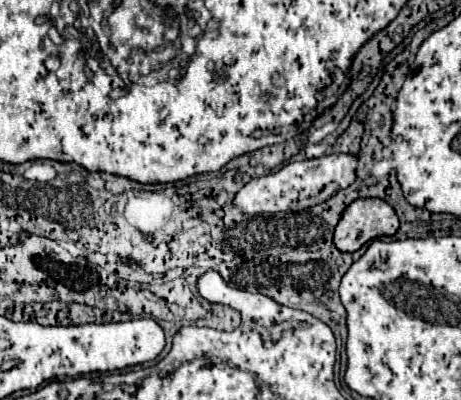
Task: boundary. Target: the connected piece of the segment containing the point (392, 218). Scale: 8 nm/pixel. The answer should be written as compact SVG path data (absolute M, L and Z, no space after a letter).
M359 198L347 206L335 228L335 246L341 252L355 252L377 236L393 236L399 230L395 210L379 198Z

